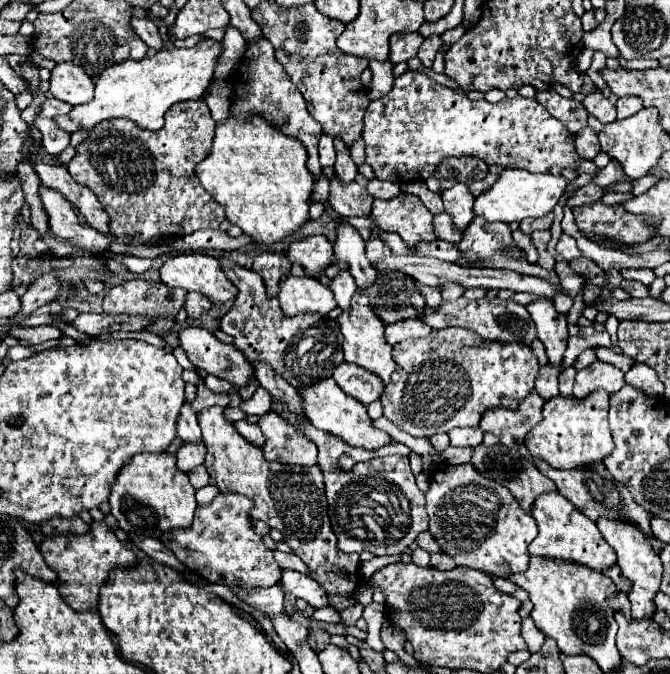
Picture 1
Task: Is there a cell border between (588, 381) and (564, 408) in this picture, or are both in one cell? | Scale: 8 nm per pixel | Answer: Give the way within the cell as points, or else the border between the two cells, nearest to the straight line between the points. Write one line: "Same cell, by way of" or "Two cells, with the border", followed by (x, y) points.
Two cells, with the border (572, 396), (576, 397), (577, 399), (586, 399), (589, 395), (591, 395), (591, 393), (593, 393), (593, 391), (600, 390), (606, 391), (610, 396)

